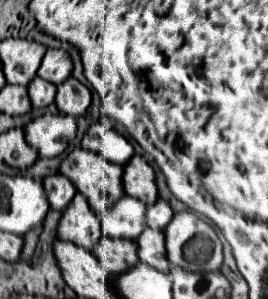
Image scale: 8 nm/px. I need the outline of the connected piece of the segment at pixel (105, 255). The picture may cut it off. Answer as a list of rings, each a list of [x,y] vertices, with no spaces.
[[[103,236],[99,240],[99,244],[95,246],[95,254],[99,258],[99,262],[103,264],[103,268],[109,274],[123,274],[129,268],[133,268],[139,262],[137,256],[137,242],[135,240],[127,240],[127,238],[109,238]]]

